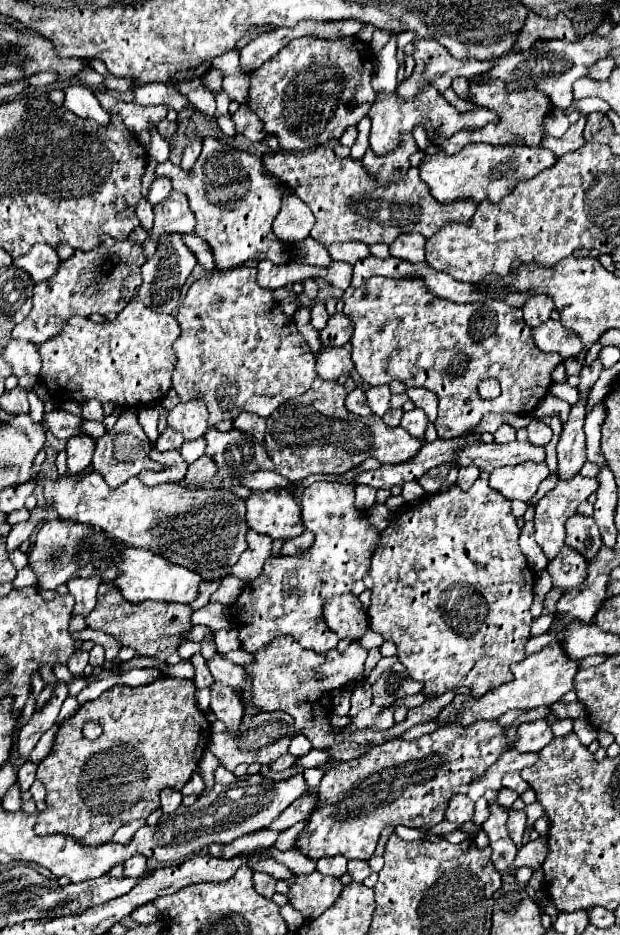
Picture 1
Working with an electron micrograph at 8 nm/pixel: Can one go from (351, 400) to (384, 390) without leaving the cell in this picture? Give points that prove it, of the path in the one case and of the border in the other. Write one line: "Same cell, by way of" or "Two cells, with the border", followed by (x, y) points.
Two cells, with the border (365, 388), (368, 405), (370, 406), (370, 409), (372, 409), (373, 411), (373, 416)

